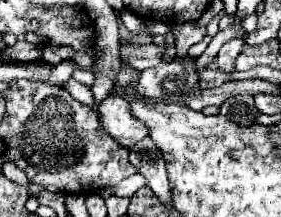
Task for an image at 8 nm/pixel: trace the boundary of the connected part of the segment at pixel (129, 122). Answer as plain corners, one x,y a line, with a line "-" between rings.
111,92
105,100
101,100
95,106
95,110
99,114
99,122
103,124
105,132
125,148
131,148
137,140
149,134
145,124
133,120
129,112
129,102
115,92

